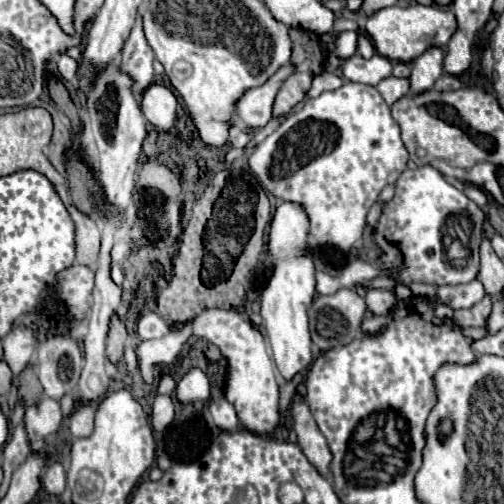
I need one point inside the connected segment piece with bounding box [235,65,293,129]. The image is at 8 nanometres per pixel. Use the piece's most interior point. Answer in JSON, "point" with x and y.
{"point":[254,106]}

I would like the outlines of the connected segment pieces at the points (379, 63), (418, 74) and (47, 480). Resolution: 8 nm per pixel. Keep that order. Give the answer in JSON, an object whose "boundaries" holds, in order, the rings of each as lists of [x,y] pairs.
{"boundaries":[[[[375,53],[371,59],[353,55],[341,63],[341,73],[343,73],[343,79],[347,79],[347,81],[377,85],[379,81],[383,81],[385,77],[391,75],[391,67],[393,67],[393,63],[379,53]]],[[[429,47],[423,55],[413,61],[411,69],[411,93],[431,89],[433,83],[443,75],[443,49]]],[[[51,463],[43,475],[43,489],[49,495],[61,495],[65,489],[65,481],[67,481],[65,467],[61,463]]]]}

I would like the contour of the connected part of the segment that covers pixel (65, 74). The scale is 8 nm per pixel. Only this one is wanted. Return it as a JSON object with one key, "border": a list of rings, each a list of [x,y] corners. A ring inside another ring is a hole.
{"border":[[[61,55],[61,57],[59,57],[57,67],[59,67],[61,77],[63,77],[63,79],[67,79],[67,81],[73,81],[73,79],[75,79],[75,75],[77,75],[77,69],[79,69],[77,61],[75,61],[75,59],[71,59],[71,57],[67,57],[67,55]]]}

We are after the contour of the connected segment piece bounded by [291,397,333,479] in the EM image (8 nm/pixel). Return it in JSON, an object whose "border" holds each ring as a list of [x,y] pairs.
{"border":[[[295,397],[293,401],[293,427],[295,427],[295,433],[297,433],[297,443],[301,445],[305,457],[315,465],[315,469],[325,477],[329,479],[329,467],[331,467],[331,451],[327,447],[327,441],[323,437],[323,433],[319,431],[315,419],[311,417],[309,413],[309,407],[307,403],[301,399],[301,397]]]}

